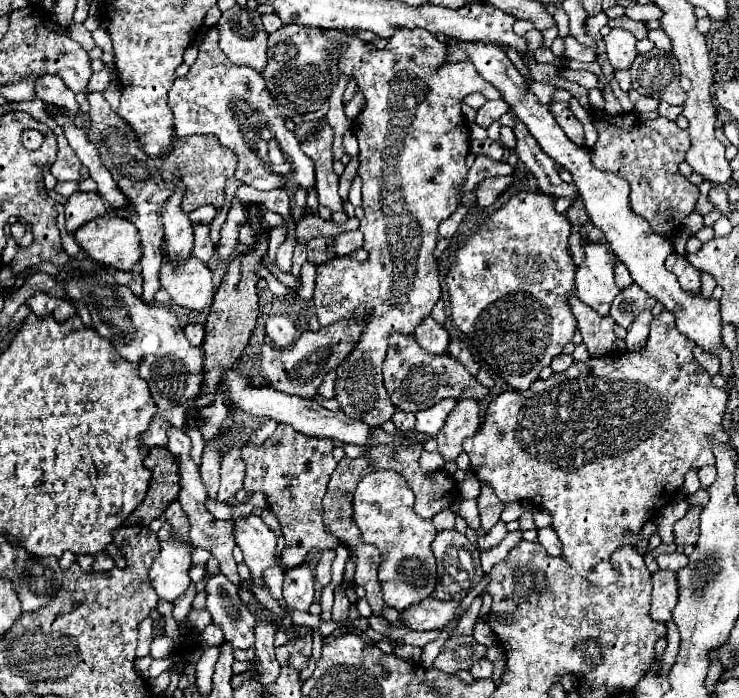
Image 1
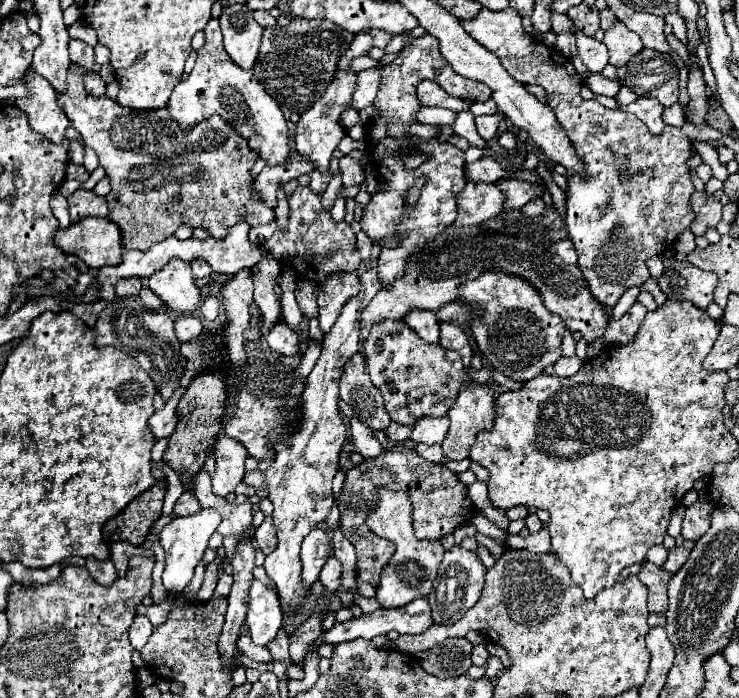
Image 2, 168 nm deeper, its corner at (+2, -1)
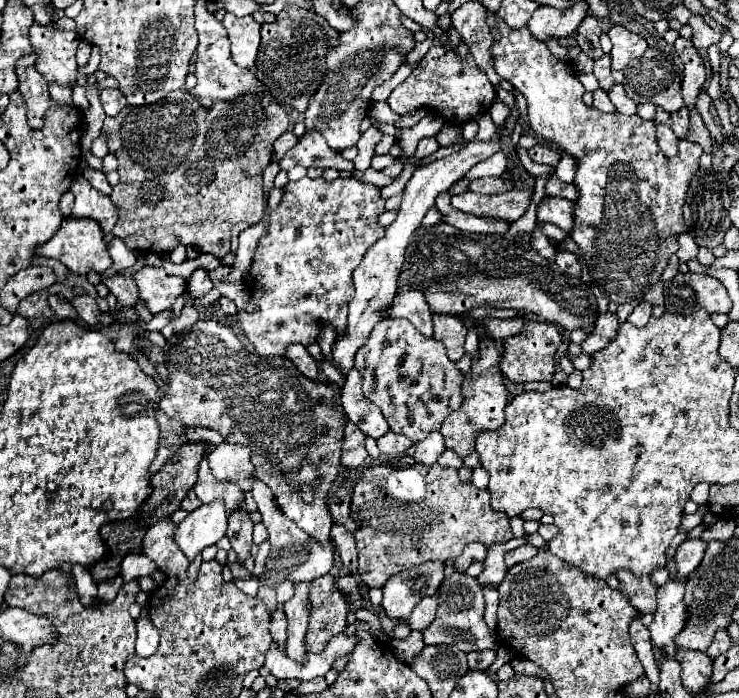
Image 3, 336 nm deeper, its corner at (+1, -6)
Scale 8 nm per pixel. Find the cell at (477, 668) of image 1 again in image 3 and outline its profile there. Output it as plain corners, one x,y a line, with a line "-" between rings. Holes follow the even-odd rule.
472,651
468,653
468,665
472,671
486,671
494,657
496,657
494,651

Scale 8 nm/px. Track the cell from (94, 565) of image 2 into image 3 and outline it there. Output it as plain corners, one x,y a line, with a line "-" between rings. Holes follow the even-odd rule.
120,575
112,577
110,581
102,581
102,585
98,585
98,599
100,601
112,601
120,587
122,587
122,577

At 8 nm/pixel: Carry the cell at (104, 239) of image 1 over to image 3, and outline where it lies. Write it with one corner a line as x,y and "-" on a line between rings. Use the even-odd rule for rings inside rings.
68,217
64,219
62,227
56,231
56,235
42,243
38,249
36,249
38,255
42,257
52,257
52,259
58,259
60,263
64,263
70,271
74,273
80,273
80,275
86,275
90,271
96,271
96,273
104,273
106,269
110,269
112,265
112,257
108,253
108,241
106,241
106,235
102,233
100,225
96,221
90,221
90,219
74,219
74,217

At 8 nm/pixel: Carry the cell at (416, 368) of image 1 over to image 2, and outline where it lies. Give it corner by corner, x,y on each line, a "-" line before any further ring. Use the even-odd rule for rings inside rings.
385,320
381,324
375,324
363,342
361,354
365,356
365,366
371,382
379,388
385,410
391,416
393,422
413,426
421,416
445,416
447,410
455,404
457,392
463,384
469,384
471,378
465,372
465,366
461,362
461,356
457,352
441,348
439,344
427,344
423,342
403,320

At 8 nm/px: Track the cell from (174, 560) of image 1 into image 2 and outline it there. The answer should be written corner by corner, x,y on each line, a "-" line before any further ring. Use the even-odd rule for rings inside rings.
205,508
205,510
199,510
197,514
175,518
171,524
167,524
161,530
161,546
165,548
165,554
167,554
165,572
163,572
163,586
169,592
183,592
185,590
185,586
193,578
193,570
195,570
197,562
203,558
207,542
213,536
213,532
217,530
219,522
221,522
219,512
213,508

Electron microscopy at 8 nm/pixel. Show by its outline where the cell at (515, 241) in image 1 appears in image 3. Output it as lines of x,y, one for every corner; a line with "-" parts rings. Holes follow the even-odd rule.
520,317
524,321
522,333
508,337
502,341
502,357
500,357
500,371
512,383
526,383
526,381
552,381
554,375
554,357
562,343
562,335
554,323
544,323
528,317

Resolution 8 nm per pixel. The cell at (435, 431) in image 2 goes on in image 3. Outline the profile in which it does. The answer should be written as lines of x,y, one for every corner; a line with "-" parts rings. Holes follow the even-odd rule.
434,431
434,433
430,433
426,439
422,439
422,441
414,443
406,453
408,453
408,455
412,455
418,463
432,465
432,463
436,463
438,455
440,455
444,449
446,449
446,447
444,447
442,433

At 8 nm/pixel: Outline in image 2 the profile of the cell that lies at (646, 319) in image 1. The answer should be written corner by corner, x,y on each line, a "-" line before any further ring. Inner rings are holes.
635,302
621,320
611,322
611,324
607,326
607,330
605,330
605,334
603,334
605,342
607,342
607,344
613,344
613,346
631,342
633,336
635,336
637,330
639,330
639,326
641,326
645,314
647,314
647,308
645,308
643,304
639,304
639,302

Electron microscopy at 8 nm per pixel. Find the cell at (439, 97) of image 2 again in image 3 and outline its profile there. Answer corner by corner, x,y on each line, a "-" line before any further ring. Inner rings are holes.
372,103
368,117
370,117
370,121
378,121
378,123
396,123
402,119
402,115
394,113
388,107
388,103

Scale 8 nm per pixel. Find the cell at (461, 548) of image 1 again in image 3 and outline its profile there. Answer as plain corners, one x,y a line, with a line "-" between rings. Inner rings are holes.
454,571
452,575
448,575
440,589
438,589
438,611
434,621
430,623
430,627
422,633
424,635
424,643
426,645
456,645
460,651
478,651
478,649
492,649
496,651
498,639
494,629
488,629
488,625
484,623
484,597
482,597
482,587
478,583
476,577
470,577
466,573

